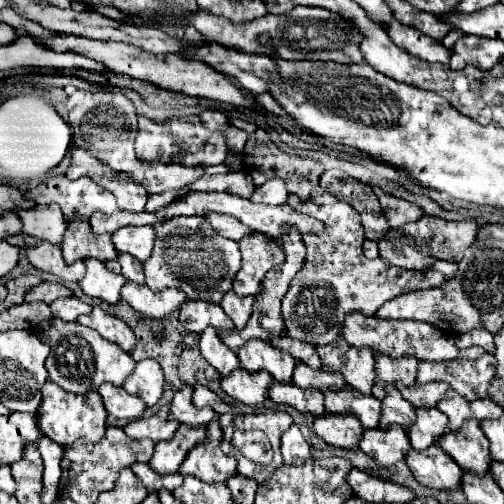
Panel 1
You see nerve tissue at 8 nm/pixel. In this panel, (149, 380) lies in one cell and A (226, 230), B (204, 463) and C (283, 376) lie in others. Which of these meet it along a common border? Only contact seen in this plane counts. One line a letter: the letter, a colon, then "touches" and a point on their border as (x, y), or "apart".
A: apart
B: apart
C: apart

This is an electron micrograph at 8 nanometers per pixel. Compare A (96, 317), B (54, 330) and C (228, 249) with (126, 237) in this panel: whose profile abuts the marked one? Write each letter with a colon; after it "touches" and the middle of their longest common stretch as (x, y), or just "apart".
A: apart
B: apart
C: touches (153, 244)

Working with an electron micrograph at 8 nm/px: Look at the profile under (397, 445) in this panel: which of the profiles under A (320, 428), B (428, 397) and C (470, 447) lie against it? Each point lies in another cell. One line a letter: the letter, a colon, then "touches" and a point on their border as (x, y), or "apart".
A: touches (361, 438)
B: apart
C: apart

